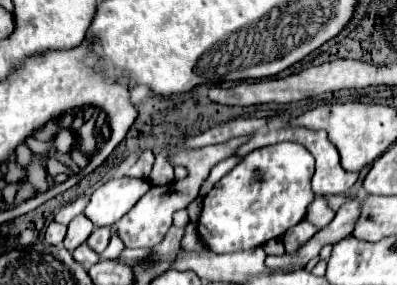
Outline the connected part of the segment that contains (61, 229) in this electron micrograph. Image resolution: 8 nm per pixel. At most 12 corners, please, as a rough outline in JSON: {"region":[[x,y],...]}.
{"region":[[52,221],[44,239],[50,245],[60,245],[66,227]]}

